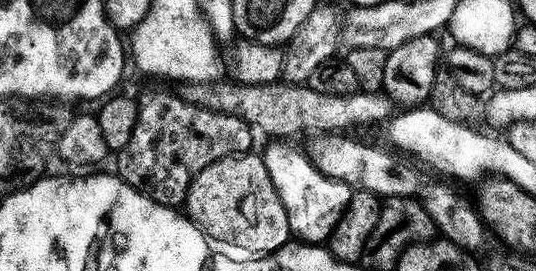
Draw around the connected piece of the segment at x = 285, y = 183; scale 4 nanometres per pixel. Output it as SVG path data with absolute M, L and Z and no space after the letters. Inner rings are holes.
M272 141L268 145L266 151L262 153L262 158L289 213L291 232L295 236L301 235L299 238L307 244L325 244L331 238L332 227L330 223L323 223L320 219L330 216L333 218L341 214L350 205L354 194L353 186L345 181L335 181L319 172L312 161L306 158L305 152L294 147L295 144ZM302 216L313 219L302 219Z

